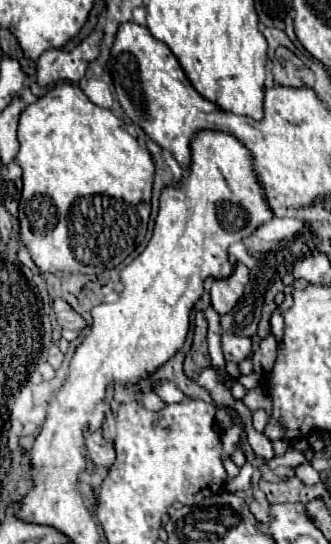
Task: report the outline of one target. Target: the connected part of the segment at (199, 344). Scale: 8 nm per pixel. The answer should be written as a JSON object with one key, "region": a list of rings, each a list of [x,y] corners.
{"region":[[[198,311],[196,317],[194,317],[194,343],[192,343],[192,349],[190,349],[190,353],[186,355],[186,361],[184,361],[184,373],[190,379],[194,379],[198,373],[202,373],[204,369],[210,367],[206,329],[208,329],[206,317],[204,317],[204,313]]]}

